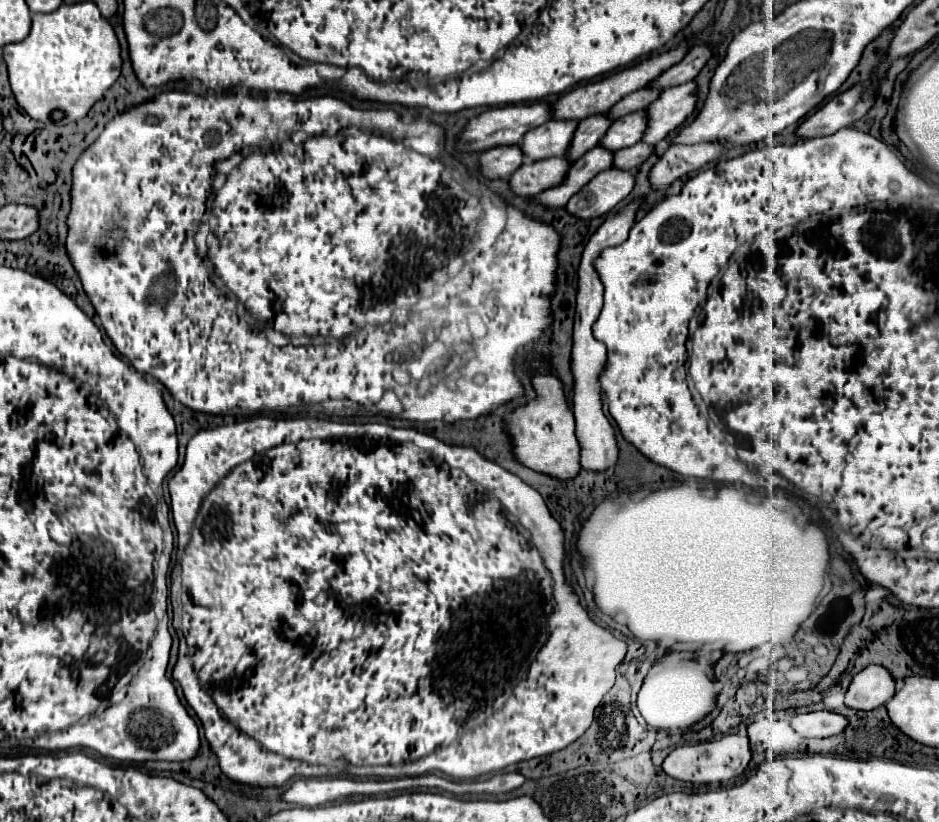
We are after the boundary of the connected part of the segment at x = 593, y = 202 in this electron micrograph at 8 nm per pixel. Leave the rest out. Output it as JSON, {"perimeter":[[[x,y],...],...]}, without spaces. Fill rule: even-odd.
{"perimeter":[[[610,168],[596,174],[580,192],[576,192],[566,208],[578,218],[596,218],[610,212],[634,188],[634,174],[620,168]]]}

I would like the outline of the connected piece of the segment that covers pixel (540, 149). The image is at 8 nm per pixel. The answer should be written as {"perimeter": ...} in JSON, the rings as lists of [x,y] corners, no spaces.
{"perimeter":[[[550,120],[548,124],[530,130],[522,140],[522,150],[526,158],[542,160],[550,156],[568,154],[576,126],[578,120]]]}

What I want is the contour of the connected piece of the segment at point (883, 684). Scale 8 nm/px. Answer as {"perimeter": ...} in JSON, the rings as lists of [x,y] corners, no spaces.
{"perimeter":[[[868,666],[852,678],[846,692],[846,706],[856,710],[874,710],[894,696],[894,684],[892,674],[884,666]]]}

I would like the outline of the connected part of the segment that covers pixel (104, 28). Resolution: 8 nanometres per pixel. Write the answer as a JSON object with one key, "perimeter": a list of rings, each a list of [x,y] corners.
{"perimeter":[[[94,2],[62,4],[50,14],[32,14],[30,36],[18,44],[4,46],[4,60],[8,64],[10,84],[18,106],[34,120],[66,126],[88,114],[88,110],[102,98],[102,94],[116,82],[122,72],[122,48],[110,22],[100,14]]]}

